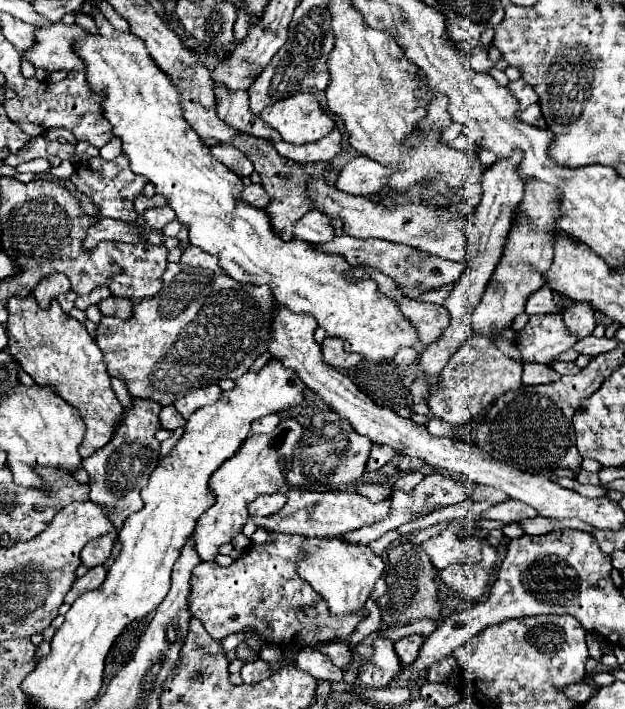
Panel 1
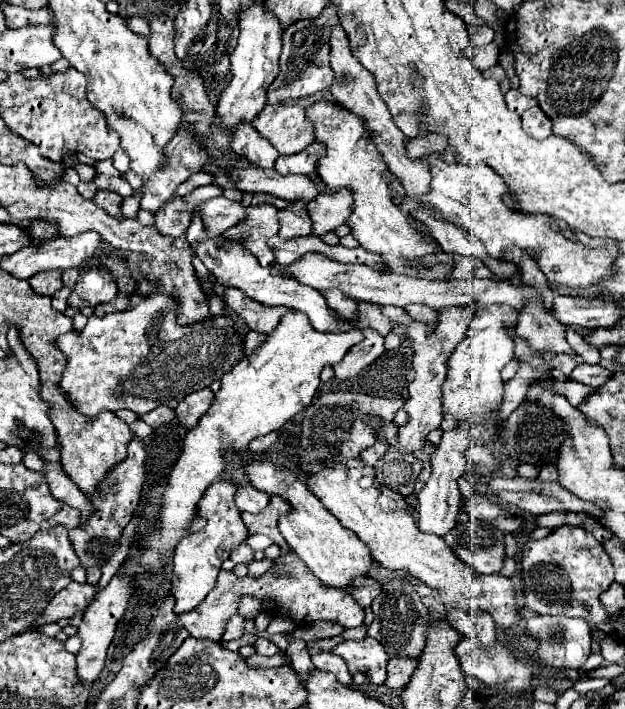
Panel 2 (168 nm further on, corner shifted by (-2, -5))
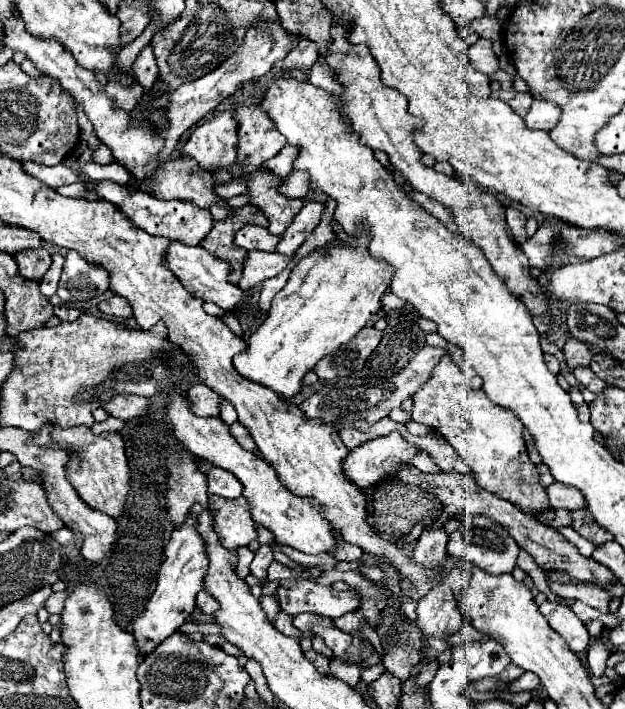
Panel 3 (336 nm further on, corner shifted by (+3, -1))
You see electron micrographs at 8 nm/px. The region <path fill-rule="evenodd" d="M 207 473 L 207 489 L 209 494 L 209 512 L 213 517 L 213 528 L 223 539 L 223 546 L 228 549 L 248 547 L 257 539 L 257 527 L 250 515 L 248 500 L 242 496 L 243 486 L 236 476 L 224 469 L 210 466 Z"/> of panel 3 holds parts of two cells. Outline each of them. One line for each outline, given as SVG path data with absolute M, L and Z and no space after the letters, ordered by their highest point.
M210 466L206 473L209 495L221 496L228 500L242 496L243 486L231 472Z
M209 495L209 512L213 517L213 528L226 548L248 547L257 539L256 523L250 515L248 500L243 496L228 500Z

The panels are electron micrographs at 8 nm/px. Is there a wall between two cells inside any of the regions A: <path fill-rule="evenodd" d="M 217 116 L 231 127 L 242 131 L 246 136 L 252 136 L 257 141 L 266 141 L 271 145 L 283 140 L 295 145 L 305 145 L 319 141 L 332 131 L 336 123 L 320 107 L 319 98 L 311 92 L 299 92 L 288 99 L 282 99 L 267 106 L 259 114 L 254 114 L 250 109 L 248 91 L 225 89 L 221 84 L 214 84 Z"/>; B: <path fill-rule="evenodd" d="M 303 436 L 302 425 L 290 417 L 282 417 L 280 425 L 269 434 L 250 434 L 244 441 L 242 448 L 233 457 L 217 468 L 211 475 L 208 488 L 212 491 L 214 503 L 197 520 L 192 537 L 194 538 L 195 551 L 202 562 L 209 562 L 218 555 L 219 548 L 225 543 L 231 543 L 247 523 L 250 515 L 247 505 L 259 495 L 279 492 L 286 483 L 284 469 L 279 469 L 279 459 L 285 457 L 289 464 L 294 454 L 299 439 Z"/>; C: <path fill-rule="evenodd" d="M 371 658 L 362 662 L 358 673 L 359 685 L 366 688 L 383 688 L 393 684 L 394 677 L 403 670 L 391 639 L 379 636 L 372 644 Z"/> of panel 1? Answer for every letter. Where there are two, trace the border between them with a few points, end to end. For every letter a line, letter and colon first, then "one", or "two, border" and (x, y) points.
A: two, border (258, 114), (268, 126), (278, 133), (281, 139)
B: one
C: one

